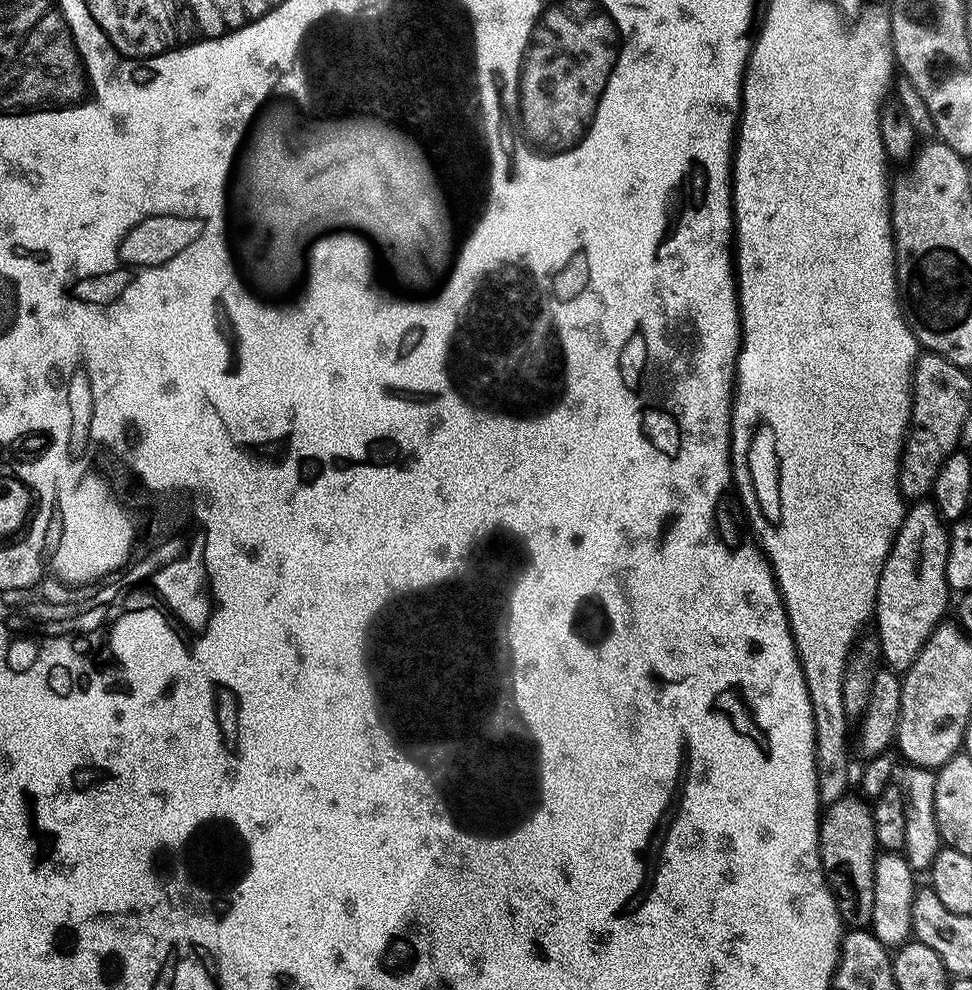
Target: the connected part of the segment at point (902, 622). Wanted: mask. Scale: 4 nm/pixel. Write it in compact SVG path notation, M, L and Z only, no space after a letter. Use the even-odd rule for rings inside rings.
M920 524L907 532L907 527L902 526L896 532L896 539L882 566L882 574L876 591L876 611L874 613L875 635L880 643L880 655L883 663L892 670L906 670L915 662L916 656L922 650L925 640L936 629L936 625L945 619L944 611L949 611L950 589L946 582L946 554L947 543L936 544L936 539L942 536L932 524Z

